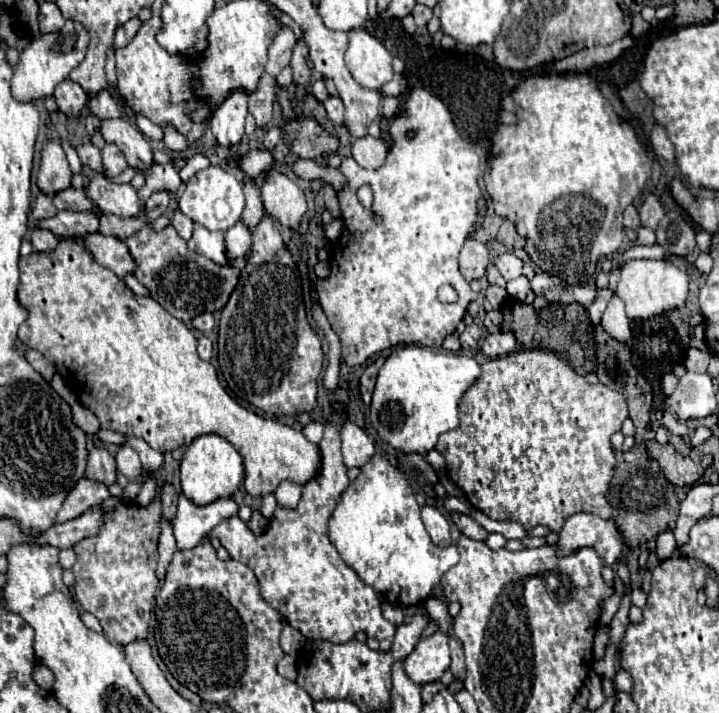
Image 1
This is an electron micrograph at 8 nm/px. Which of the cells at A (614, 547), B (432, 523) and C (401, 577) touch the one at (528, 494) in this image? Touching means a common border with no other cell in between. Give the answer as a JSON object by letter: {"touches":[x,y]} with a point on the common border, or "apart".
{"A":{"touches":[586,512]},"B":"apart","C":"apart"}

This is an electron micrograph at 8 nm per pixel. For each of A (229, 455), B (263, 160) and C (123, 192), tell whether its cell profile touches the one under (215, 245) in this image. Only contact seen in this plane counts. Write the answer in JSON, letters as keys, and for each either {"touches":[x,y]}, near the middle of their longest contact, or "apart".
{"A":"apart","B":"apart","C":"apart"}

